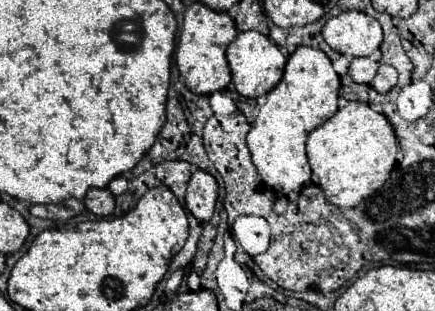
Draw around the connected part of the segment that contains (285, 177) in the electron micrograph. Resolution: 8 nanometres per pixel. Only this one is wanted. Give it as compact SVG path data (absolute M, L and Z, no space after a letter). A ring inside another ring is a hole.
M298 47L288 59L282 81L272 91L256 99L258 117L246 137L252 163L266 187L272 187L274 191L280 191L288 197L292 193L300 193L310 181L312 169L304 143L314 127L322 125L336 113L338 95L340 79L324 51L314 47Z

